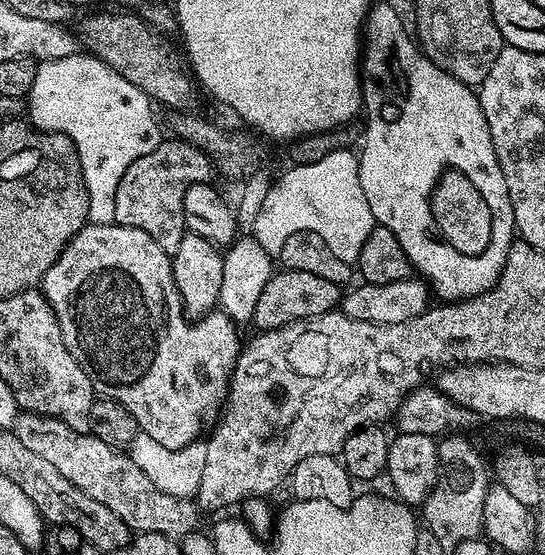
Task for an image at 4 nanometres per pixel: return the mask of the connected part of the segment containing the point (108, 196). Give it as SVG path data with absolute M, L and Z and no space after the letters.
M75 54L41 61L28 93L29 100L29 123L44 132L64 133L78 152L88 190L89 223L114 223L114 195L120 178L124 178L124 170L128 170L136 158L152 154L164 139L150 97L132 86L128 78L116 74L103 60L89 54Z

